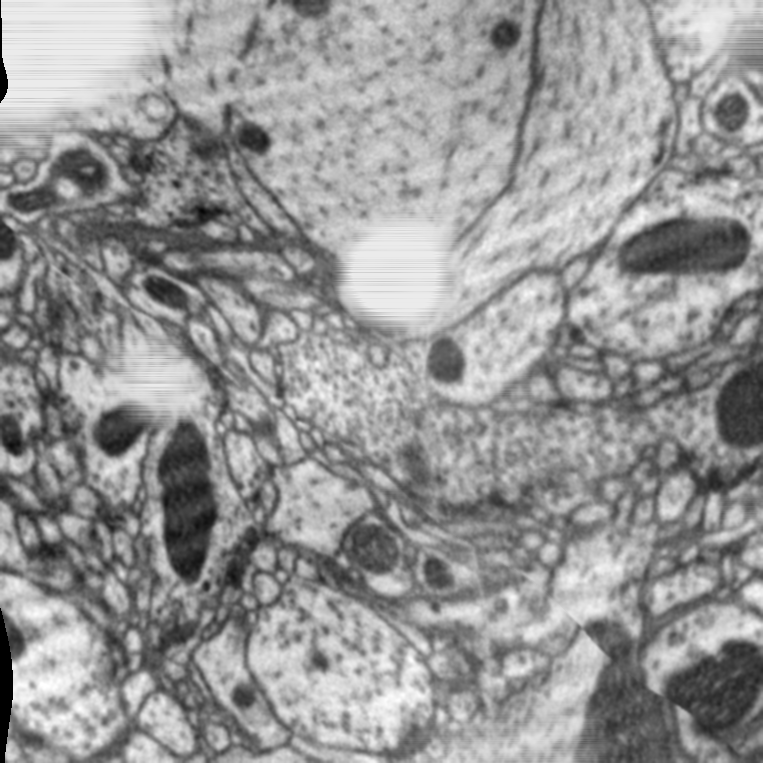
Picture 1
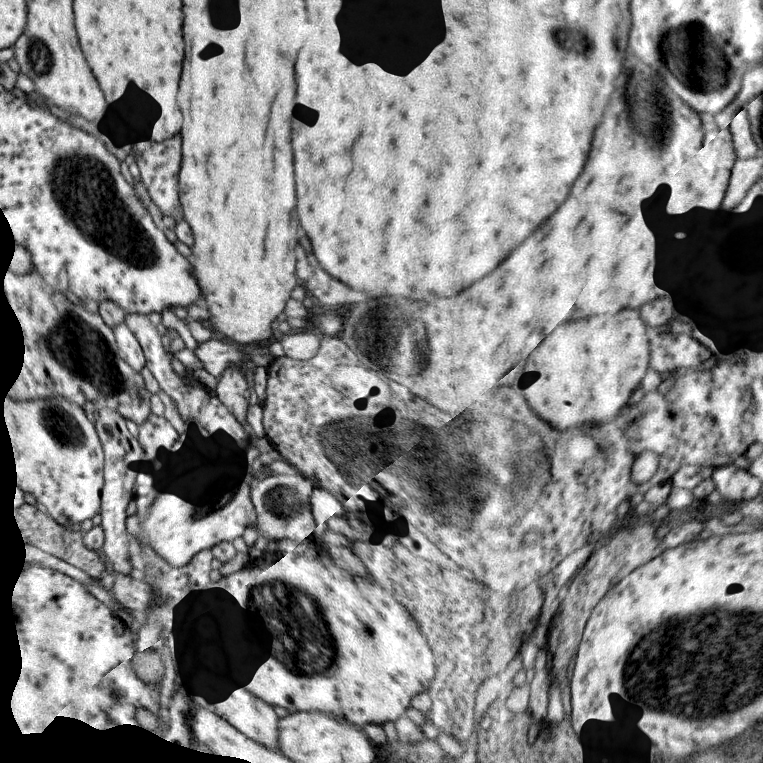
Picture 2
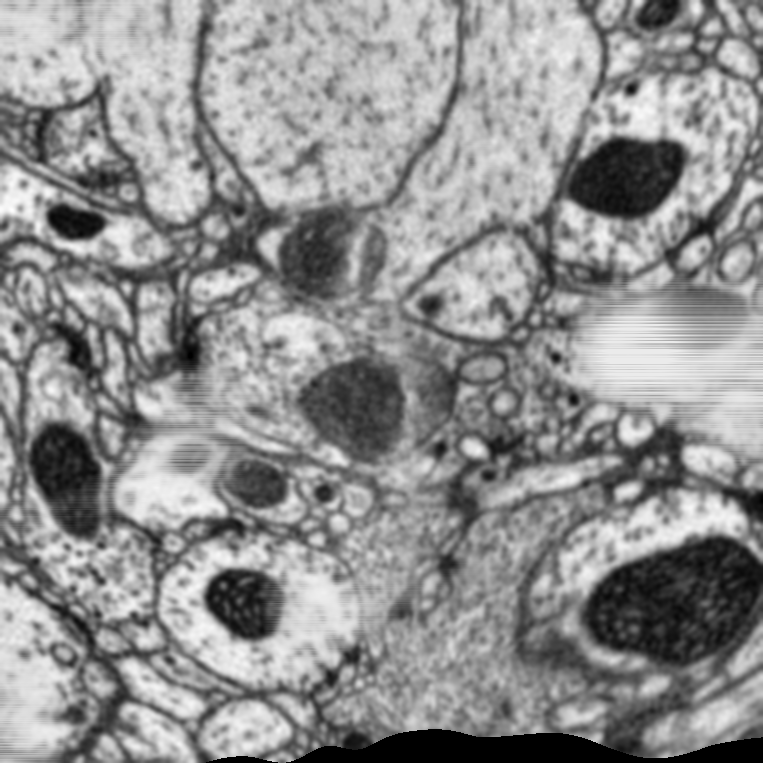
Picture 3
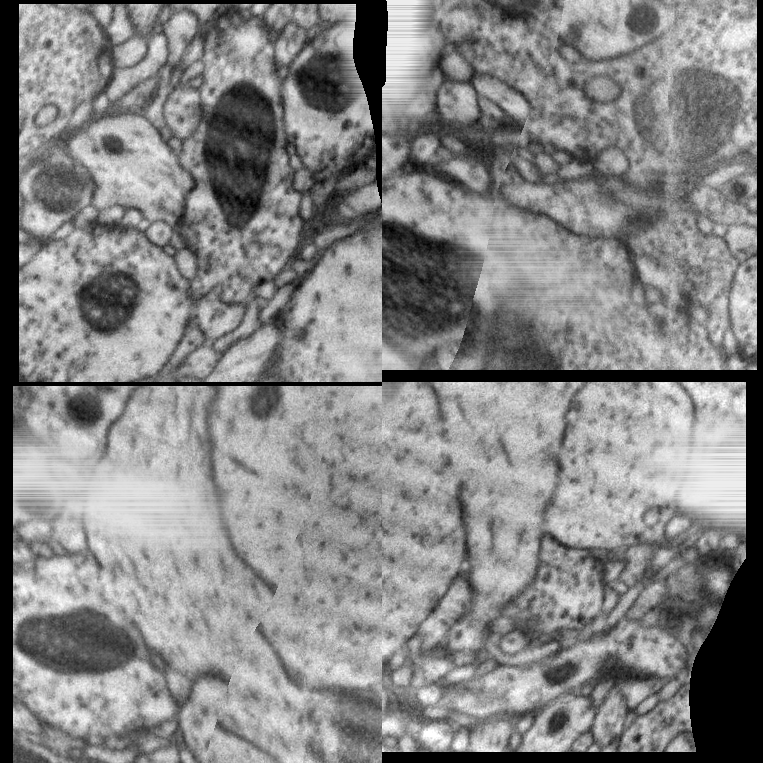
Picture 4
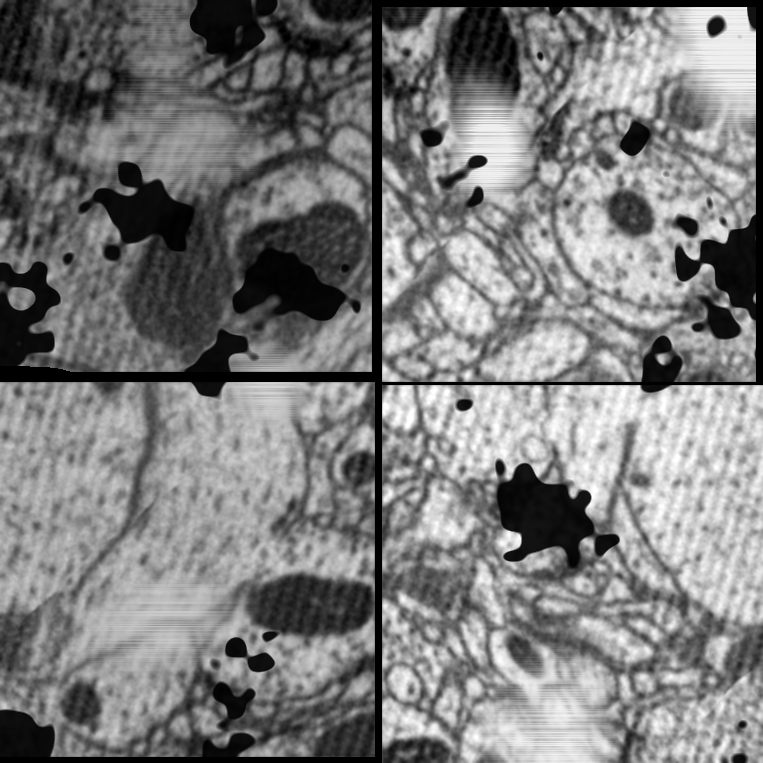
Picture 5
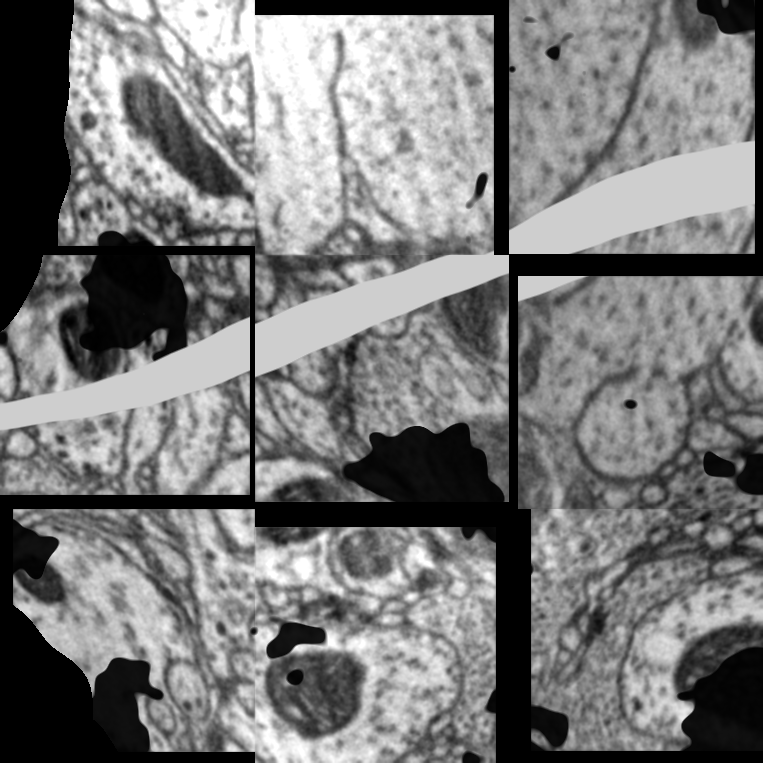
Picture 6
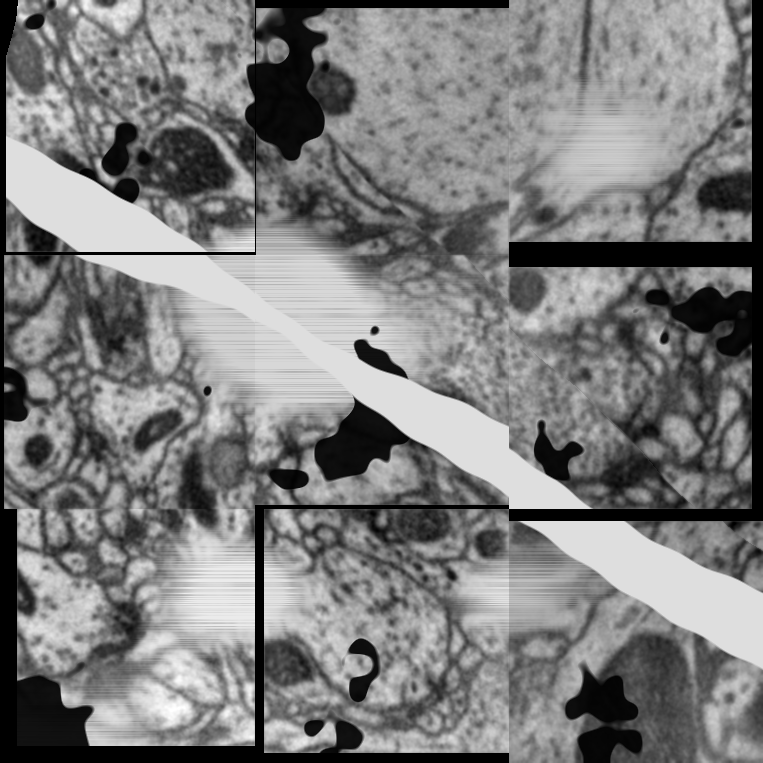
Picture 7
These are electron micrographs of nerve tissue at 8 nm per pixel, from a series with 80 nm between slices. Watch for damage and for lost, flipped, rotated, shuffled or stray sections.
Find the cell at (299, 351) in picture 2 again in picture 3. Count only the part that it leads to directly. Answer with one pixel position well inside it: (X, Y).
(208, 285)

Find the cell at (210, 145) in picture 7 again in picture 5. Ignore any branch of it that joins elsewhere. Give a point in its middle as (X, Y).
(445, 519)

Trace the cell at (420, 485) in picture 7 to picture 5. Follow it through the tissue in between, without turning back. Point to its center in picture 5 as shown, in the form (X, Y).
(631, 58)

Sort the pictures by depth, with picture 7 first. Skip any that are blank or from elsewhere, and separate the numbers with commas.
7, 1, 5, 4, 3, 6, 2

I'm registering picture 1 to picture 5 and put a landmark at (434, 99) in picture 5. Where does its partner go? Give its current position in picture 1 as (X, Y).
(146, 534)

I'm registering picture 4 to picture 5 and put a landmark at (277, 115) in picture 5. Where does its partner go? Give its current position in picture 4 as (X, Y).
(447, 136)

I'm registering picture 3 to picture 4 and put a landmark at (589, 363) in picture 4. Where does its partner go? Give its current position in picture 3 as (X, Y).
(489, 651)

